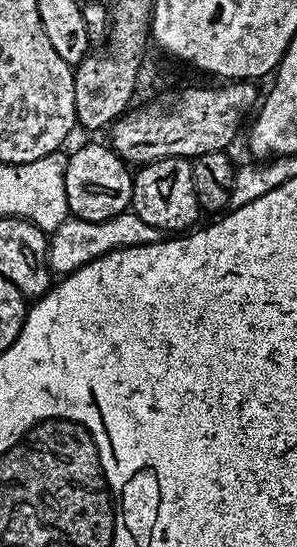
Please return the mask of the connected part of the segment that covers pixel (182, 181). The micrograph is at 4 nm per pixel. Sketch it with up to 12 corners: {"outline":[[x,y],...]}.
{"outline":[[191,160],[133,172],[130,206],[161,233],[199,222]]}

